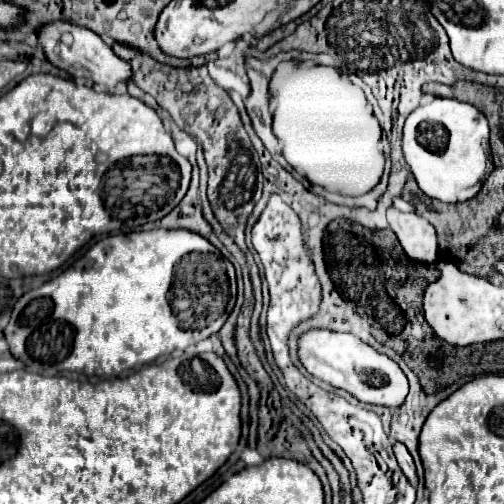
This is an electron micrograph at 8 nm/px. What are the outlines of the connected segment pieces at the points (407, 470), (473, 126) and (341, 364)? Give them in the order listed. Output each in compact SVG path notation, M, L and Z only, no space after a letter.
M394 442L394 456L402 468L402 472L406 474L406 478L412 482L412 486L416 486L416 468L414 468L414 460L410 456L410 452L404 448L404 444L400 442Z
M434 98L418 106L404 124L402 148L420 190L440 202L466 202L474 198L494 166L488 134L486 116L472 104L452 98Z
M312 328L304 332L298 338L298 360L308 374L334 388L350 392L360 402L396 408L408 394L408 380L398 364L348 332L334 332L328 328Z

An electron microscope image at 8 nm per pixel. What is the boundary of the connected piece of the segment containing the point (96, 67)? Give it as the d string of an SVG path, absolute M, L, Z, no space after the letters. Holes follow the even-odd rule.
M48 24L40 30L40 44L44 46L46 58L52 64L64 68L74 78L88 76L96 84L102 84L106 90L112 90L118 82L128 82L132 78L132 66L128 64L128 60L118 58L114 54L114 50L98 34L94 34L88 28L80 28L80 26L72 26L72 24ZM64 36L72 36L70 44Z

